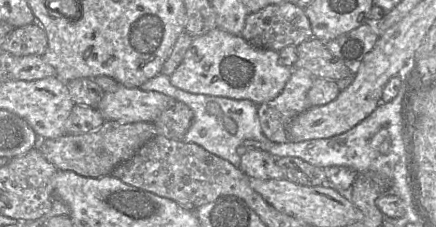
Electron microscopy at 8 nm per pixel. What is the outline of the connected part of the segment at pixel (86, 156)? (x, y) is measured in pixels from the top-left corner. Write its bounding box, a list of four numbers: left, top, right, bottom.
[36,120,157,178]

